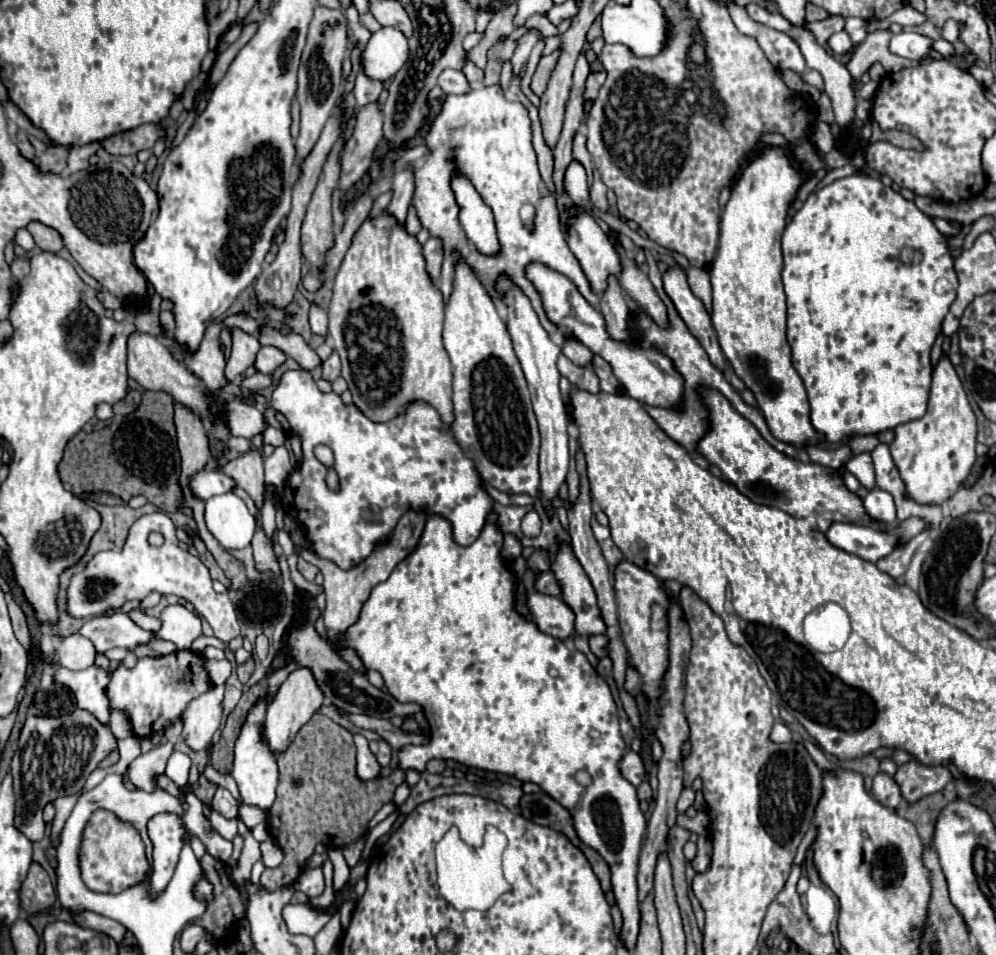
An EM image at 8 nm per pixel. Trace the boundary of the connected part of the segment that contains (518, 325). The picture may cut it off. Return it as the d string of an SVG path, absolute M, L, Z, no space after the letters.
M505 277L497 281L497 289L503 291L505 309L507 309L507 331L513 339L513 349L517 353L517 359L521 363L521 369L525 373L525 379L529 383L533 411L539 423L541 433L541 451L539 451L539 473L541 473L541 501L551 511L551 499L557 495L557 489L565 481L567 469L569 469L569 447L567 447L567 415L565 405L559 393L559 371L555 367L555 359L561 355L561 347L555 345L545 329L541 327L529 299L511 285Z

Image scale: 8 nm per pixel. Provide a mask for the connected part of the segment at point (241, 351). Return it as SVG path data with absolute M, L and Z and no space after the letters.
M239 327L229 329L231 339L233 339L233 347L231 347L231 357L227 361L225 367L225 375L235 381L239 377L239 373L243 373L249 365L255 363L255 355L259 351L259 341L255 335L249 335L245 331L241 331Z

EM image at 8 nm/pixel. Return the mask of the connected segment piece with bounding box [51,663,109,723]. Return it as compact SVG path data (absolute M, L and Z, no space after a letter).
M51 663L53 679L69 687L77 699L77 707L93 713L101 723L109 723L109 699L105 687L109 683L109 671L91 665L83 671L69 671L59 663Z

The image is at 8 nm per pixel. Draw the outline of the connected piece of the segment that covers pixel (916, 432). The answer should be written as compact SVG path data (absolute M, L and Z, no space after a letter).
M943 355L933 369L927 413L921 419L895 427L893 433L895 439L891 443L891 457L899 467L911 499L919 503L943 503L949 499L965 481L975 463L977 421L963 391L961 379L957 377L947 355Z

